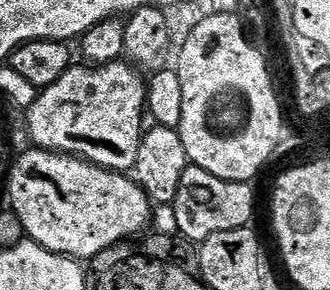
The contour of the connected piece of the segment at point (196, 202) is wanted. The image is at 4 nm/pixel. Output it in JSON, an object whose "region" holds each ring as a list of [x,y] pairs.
{"region":[[[188,166],[181,176],[181,186],[173,205],[179,227],[178,235],[202,242],[225,230],[248,227],[255,216],[255,192],[251,187],[250,183],[222,180],[209,174],[209,170]]]}

